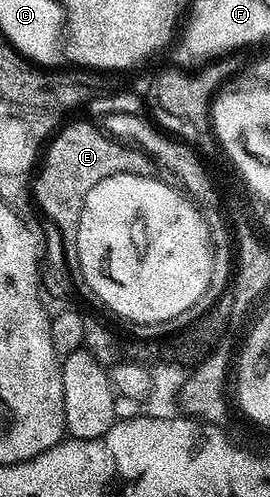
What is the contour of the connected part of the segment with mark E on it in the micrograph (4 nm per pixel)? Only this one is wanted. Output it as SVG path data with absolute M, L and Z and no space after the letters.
M77 120L74 124L65 126L66 124L48 141L36 173L37 181L31 184L31 192L33 188L33 196L41 207L40 215L52 224L61 224L62 232L65 232L65 238L69 240L66 247L70 254L69 263L63 268L66 273L77 278L81 274L77 257L79 218L83 214L83 202L87 202L87 194L91 194L91 190L95 190L95 186L99 186L103 178L111 178L115 174L152 176L155 165L147 153L120 140L114 140L112 136L102 132L96 123L88 124L85 120Z

